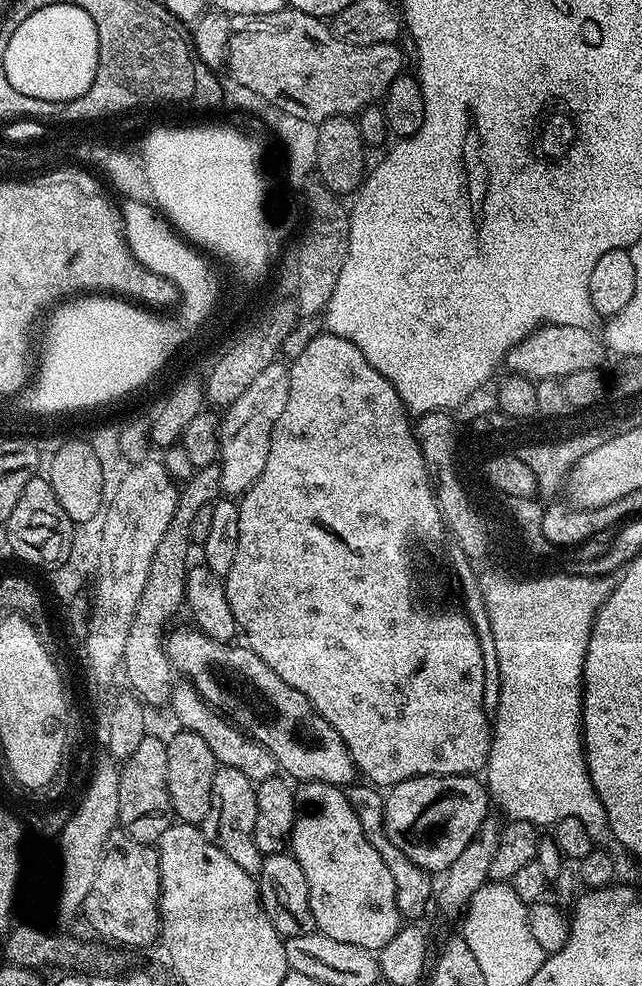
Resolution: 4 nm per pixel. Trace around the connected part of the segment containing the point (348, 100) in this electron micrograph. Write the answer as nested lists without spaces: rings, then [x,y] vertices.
[[[282,7],[272,16],[261,16],[258,19],[251,16],[235,16],[231,19],[231,44],[227,54],[226,68],[232,71],[232,76],[241,84],[251,95],[259,97],[266,103],[272,103],[276,107],[280,107],[286,114],[292,114],[295,118],[305,119],[319,126],[326,118],[334,118],[335,116],[355,117],[364,108],[371,108],[377,102],[383,101],[385,94],[388,92],[390,82],[394,82],[394,78],[398,78],[405,71],[404,56],[400,53],[400,44],[393,42],[390,44],[371,44],[370,46],[358,46],[346,42],[342,38],[338,38],[331,27],[321,17],[311,16],[305,12],[299,12],[297,8]]]

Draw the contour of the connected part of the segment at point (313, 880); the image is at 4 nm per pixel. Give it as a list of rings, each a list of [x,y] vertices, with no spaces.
[[[310,780],[295,789],[296,821],[290,851],[310,886],[310,910],[322,936],[378,950],[398,934],[402,917],[398,910],[394,878],[382,862],[382,854],[364,837],[362,822],[343,787]]]

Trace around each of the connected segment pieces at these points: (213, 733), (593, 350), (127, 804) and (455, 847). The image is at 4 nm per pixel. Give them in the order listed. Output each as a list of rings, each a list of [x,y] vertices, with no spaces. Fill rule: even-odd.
[[[184,682],[184,685],[173,687],[170,709],[176,715],[176,720],[181,729],[198,734],[198,738],[206,738],[206,746],[214,750],[214,758],[217,765],[234,766],[234,770],[246,774],[254,782],[259,782],[277,775],[278,765],[274,754],[265,744],[259,744],[258,741],[249,738],[237,725],[231,720],[218,714],[217,709],[211,704],[207,704],[202,699],[200,693],[192,687],[191,683]]]
[[[547,324],[545,328],[531,332],[525,340],[518,342],[518,346],[509,350],[506,368],[512,371],[509,373],[520,378],[552,380],[555,376],[563,378],[574,374],[574,370],[599,369],[604,360],[604,352],[606,353],[605,345],[598,339],[595,331],[587,332],[578,326]]]
[[[149,734],[142,738],[138,750],[134,750],[120,768],[118,824],[128,831],[125,832],[127,839],[156,846],[173,823],[174,813],[166,782],[166,743],[155,734]]]
[[[415,776],[403,780],[401,784],[391,785],[384,798],[384,825],[386,834],[410,862],[414,862],[422,870],[430,874],[443,874],[452,865],[454,858],[470,846],[470,842],[480,835],[485,827],[484,819],[488,816],[490,793],[483,783],[471,776]]]

